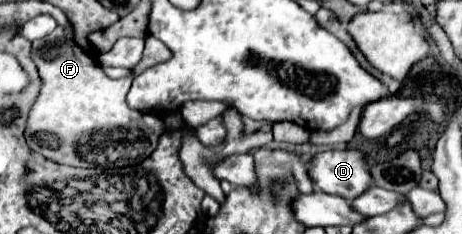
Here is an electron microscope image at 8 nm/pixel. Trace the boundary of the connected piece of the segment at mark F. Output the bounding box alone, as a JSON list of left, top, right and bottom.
[24,32,172,168]

